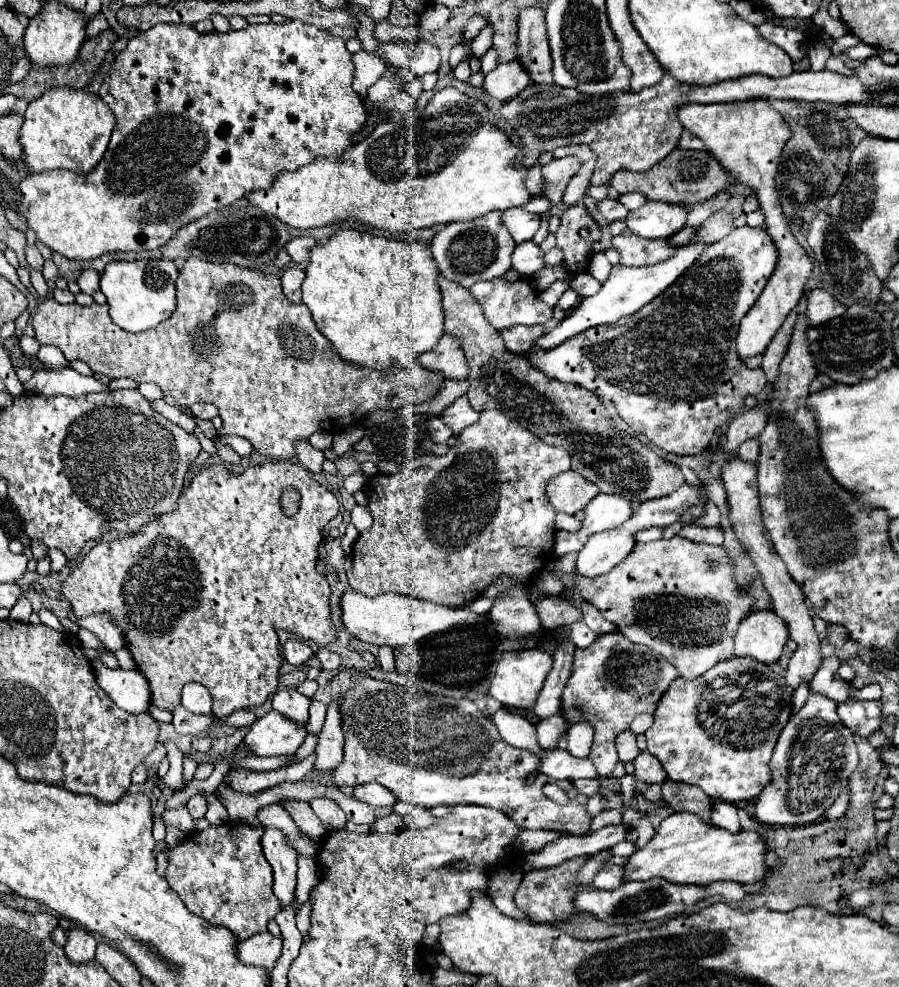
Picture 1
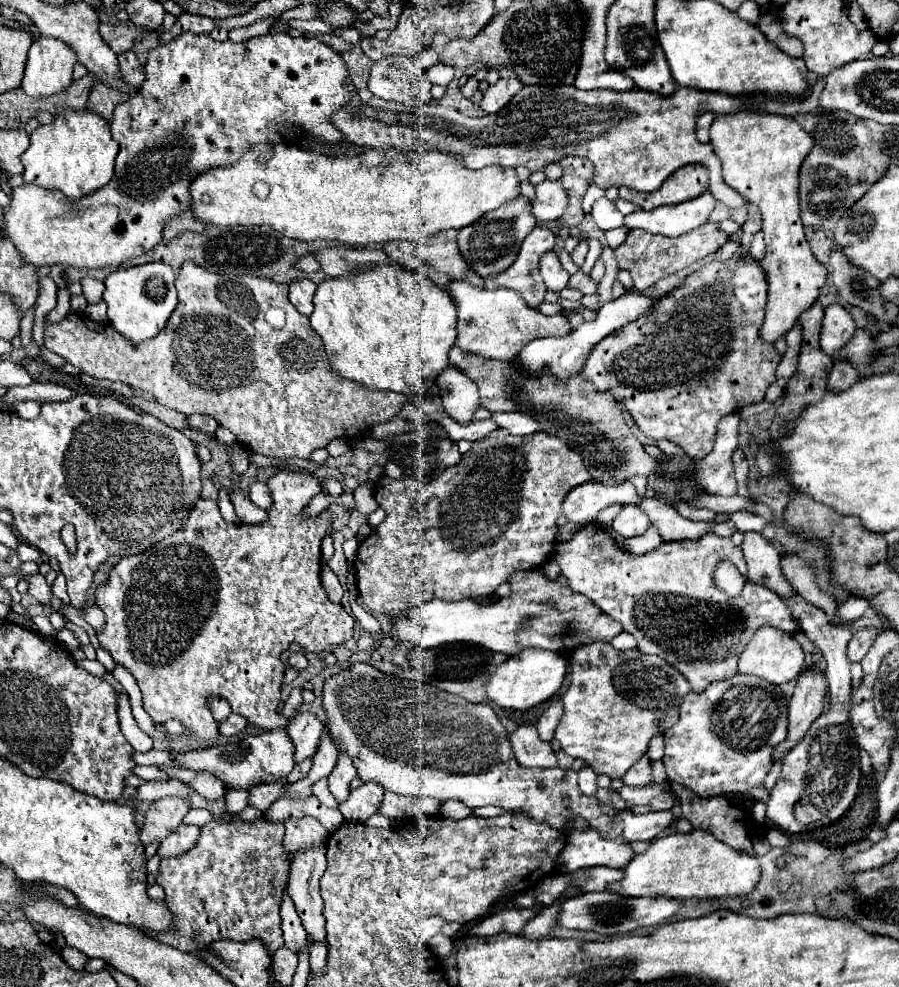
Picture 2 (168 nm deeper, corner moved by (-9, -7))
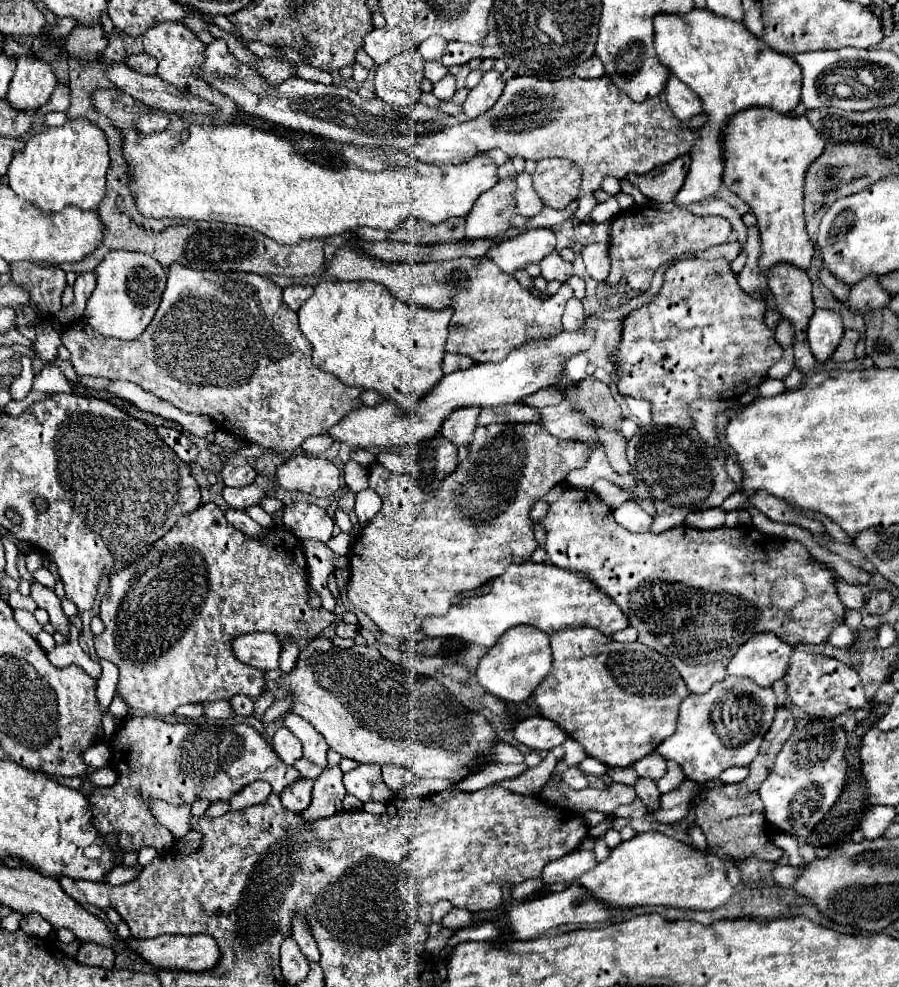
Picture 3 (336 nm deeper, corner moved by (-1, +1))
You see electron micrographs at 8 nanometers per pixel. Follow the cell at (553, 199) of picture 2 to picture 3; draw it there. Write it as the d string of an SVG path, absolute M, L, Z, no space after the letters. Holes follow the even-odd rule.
M520 173L516 183L518 183L518 189L516 189L516 201L518 201L516 209L518 209L518 213L526 215L526 217L538 215L544 209L544 201L532 185L532 177L528 173Z

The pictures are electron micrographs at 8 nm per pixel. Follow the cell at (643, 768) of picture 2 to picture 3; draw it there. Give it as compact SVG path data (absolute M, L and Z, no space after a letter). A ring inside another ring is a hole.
M638 777L638 781L636 781L634 789L636 789L638 797L644 801L644 805L646 805L646 807L650 807L650 809L652 809L652 807L658 803L660 793L658 793L656 783L654 783L652 779L648 779L648 777Z

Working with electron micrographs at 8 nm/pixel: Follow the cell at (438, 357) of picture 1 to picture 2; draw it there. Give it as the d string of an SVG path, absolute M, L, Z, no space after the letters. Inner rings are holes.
M446 367L444 373L438 375L436 385L440 389L446 413L460 425L472 423L472 417L480 407L480 395L476 383L468 379L462 371Z

